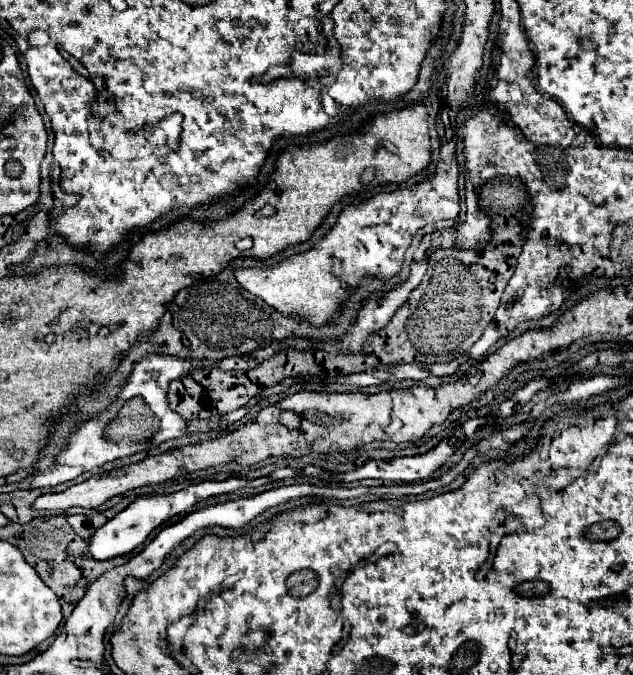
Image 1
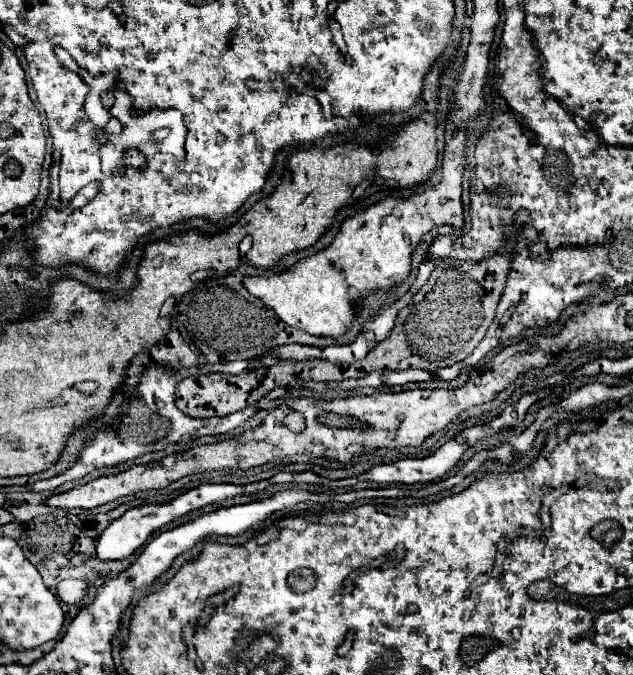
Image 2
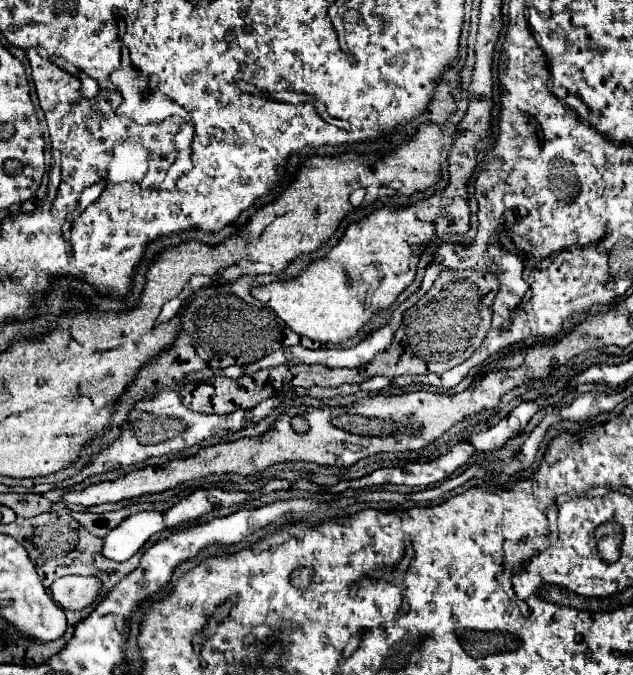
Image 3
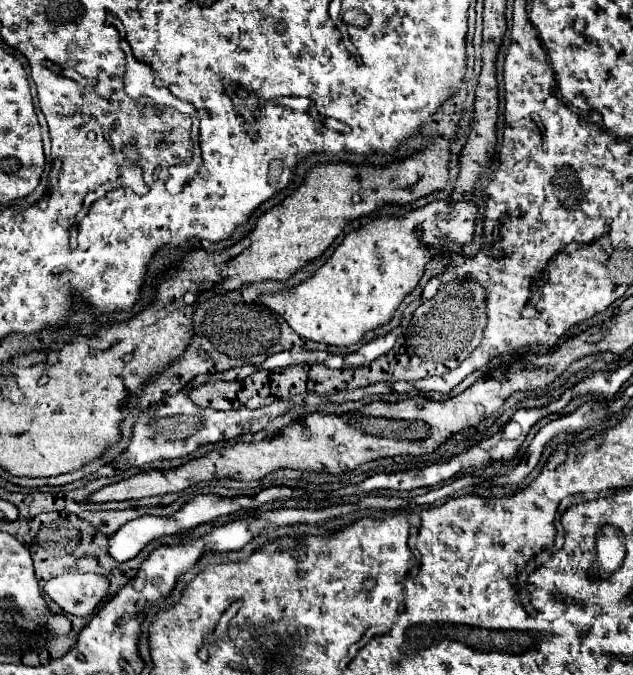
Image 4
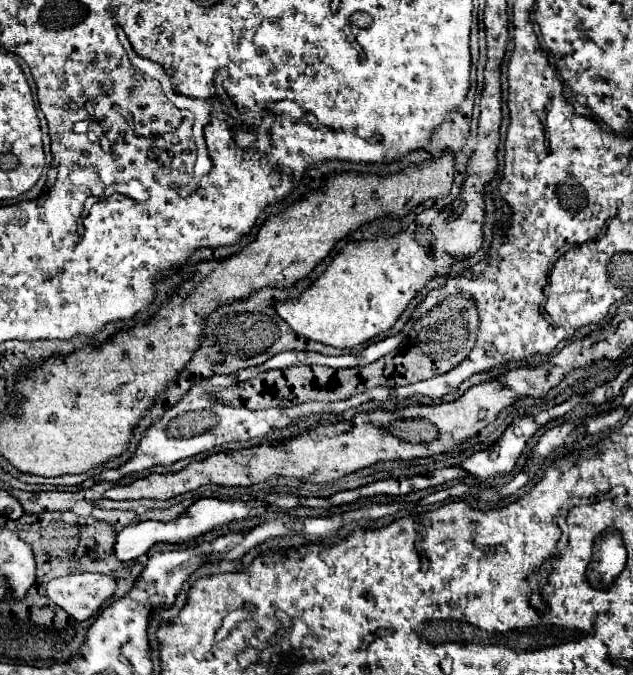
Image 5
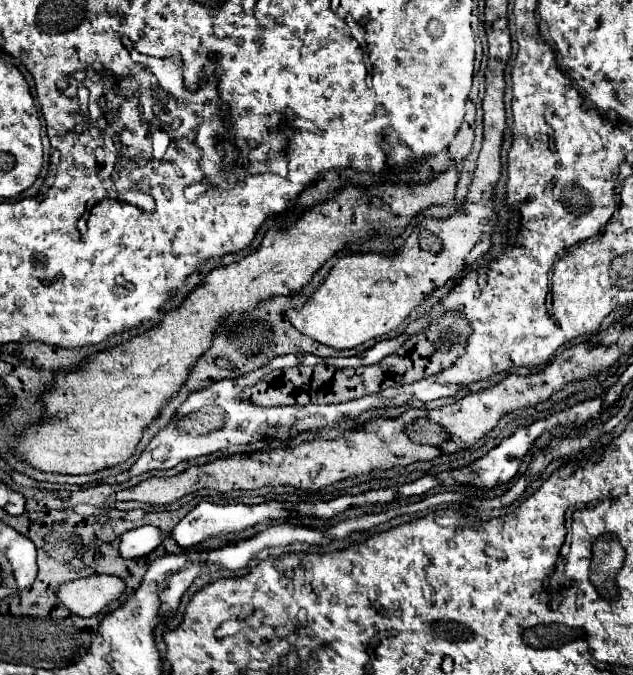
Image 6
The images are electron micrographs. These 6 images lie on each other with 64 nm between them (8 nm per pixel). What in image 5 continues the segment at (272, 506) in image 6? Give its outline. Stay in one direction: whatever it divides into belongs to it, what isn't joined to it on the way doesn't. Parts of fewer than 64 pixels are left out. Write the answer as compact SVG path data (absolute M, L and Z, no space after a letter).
M200 498L196 500L184 514L180 514L176 520L170 522L160 522L160 520L146 520L146 522L136 522L130 524L126 528L122 528L116 534L116 544L114 544L114 554L120 562L128 562L134 560L142 554L148 552L148 548L152 548L156 542L178 542L184 544L216 526L222 526L226 522L232 520L240 520L240 518L252 518L252 516L260 516L262 512L266 512L266 508L250 508L246 506L242 500L218 500L218 498Z

